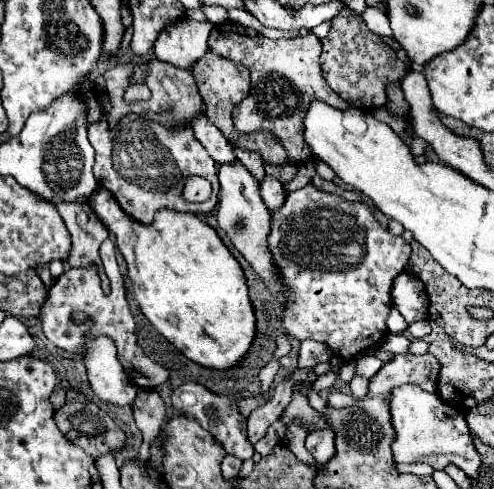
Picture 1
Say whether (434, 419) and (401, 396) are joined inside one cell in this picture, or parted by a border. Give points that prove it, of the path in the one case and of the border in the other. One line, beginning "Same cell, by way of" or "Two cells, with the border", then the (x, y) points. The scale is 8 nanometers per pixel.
Same cell, by way of (425, 414)

